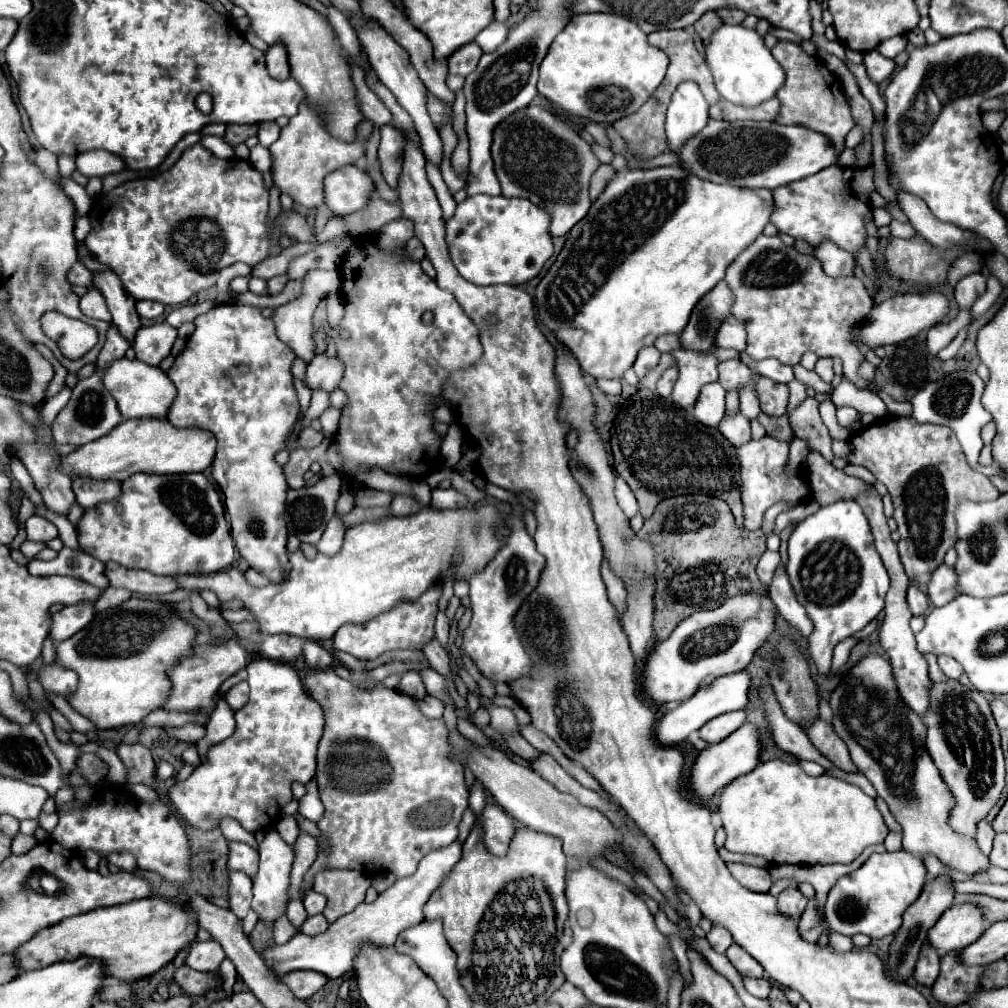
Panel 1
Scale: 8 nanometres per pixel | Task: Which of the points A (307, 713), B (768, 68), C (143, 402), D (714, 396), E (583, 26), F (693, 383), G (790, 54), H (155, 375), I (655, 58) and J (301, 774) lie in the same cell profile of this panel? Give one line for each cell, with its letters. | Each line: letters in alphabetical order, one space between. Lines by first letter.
A J
B
C H
D
E I
F
G

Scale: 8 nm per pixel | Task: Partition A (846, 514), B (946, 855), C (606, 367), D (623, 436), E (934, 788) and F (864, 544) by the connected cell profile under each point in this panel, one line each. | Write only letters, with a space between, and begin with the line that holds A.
A F
B E
C
D

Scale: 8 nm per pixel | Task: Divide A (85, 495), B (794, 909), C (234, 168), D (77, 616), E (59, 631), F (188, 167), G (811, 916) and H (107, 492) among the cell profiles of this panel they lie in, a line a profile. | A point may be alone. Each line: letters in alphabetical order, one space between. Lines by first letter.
A H
B
C F
D E
G

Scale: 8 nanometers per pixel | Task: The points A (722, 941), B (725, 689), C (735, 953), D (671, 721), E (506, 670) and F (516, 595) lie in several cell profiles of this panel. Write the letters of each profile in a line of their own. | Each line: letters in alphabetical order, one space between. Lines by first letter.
A
B D
C
E F

